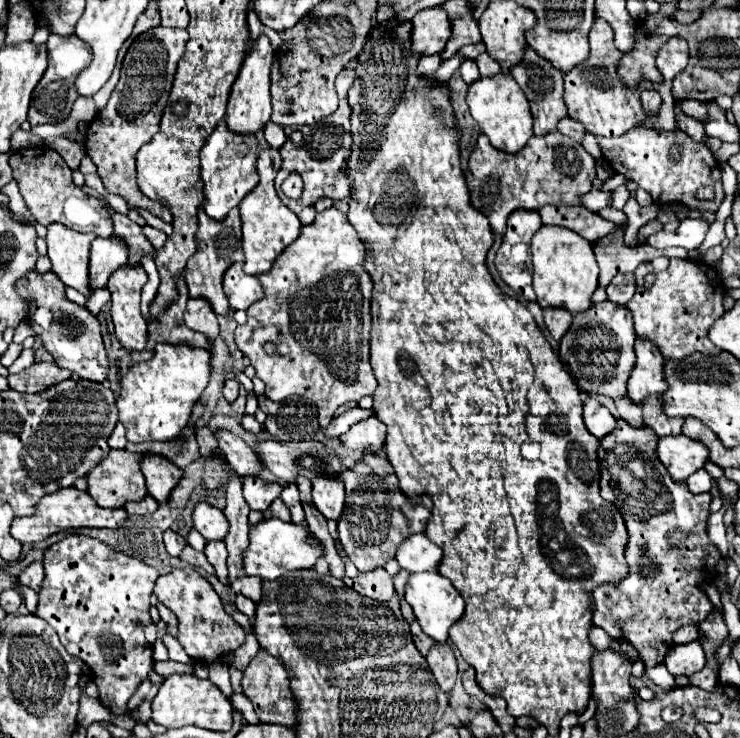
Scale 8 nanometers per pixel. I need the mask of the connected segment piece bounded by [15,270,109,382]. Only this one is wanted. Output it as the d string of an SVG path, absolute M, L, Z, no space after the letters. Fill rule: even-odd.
M29 270L23 278L17 280L15 288L19 296L29 298L29 324L35 332L35 338L39 338L43 342L43 348L55 358L55 364L59 368L75 372L79 378L105 382L109 362L101 340L99 320L85 306L79 306L65 296L65 284L59 280L59 276L55 276L51 270L43 274Z

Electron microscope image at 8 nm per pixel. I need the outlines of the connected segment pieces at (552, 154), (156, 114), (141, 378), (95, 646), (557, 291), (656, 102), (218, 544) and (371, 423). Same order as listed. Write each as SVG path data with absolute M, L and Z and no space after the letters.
M557 130L545 136L531 136L527 146L515 154L499 152L485 134L479 134L467 170L471 204L487 216L493 232L503 234L505 220L515 208L539 210L545 204L579 204L579 196L591 190L595 160L579 142Z
M155 26L129 46L123 66L121 66L121 78L115 86L107 106L95 116L95 120L89 124L89 130L85 134L85 152L95 162L97 174L101 176L105 188L113 194L123 196L131 208L147 208L153 216L161 218L163 222L171 222L171 212L159 204L147 198L141 188L137 186L137 168L135 168L135 156L139 148L149 142L155 132L159 130L159 120L163 110L157 110L157 106L165 106L169 98L169 90L173 84L173 76L177 70L177 62L181 60L185 52L189 36L183 28L165 28Z
M157 344L155 354L147 362L137 362L129 368L129 372L121 378L121 396L117 400L119 422L127 428L129 442L151 442L151 440L175 440L179 432L187 426L191 418L191 410L201 398L203 390L211 378L213 354L203 348L193 348L189 344Z
M69 534L61 542L47 548L43 566L45 578L39 590L35 614L55 628L67 652L79 656L91 668L93 680L99 688L99 702L115 716L127 714L129 698L133 696L137 686L147 678L153 666L153 648L145 640L143 630L147 624L151 624L149 596L155 588L159 572L153 566L141 562L139 558L115 552L115 548L111 548L109 544L83 534Z
M543 224L531 240L531 256L533 256L533 288L541 308L561 306L577 314L591 306L591 294L597 288L599 266L595 262L593 246L587 244L583 236L563 226L559 228Z
M645 90L641 94L641 104L647 116L657 116L659 114L659 106L661 106L661 96L655 90Z
M209 540L209 542L205 544L205 556L207 556L207 560L213 564L217 578L219 578L223 584L227 584L227 566L225 566L227 548L225 548L223 540Z
M375 416L361 420L341 436L341 442L353 450L369 448L373 452L379 452L385 442L385 424Z

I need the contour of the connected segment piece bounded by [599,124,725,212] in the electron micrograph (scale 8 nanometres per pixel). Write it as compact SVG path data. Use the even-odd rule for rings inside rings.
M641 124L637 128L631 128L629 132L617 136L617 138L599 138L599 146L603 152L605 162L611 166L615 174L623 174L637 182L641 188L645 188L655 204L671 204L671 202L683 202L691 210L717 210L721 204L723 186L721 186L721 166L715 160L713 152L701 144L695 142L691 136L687 136L683 130L655 130L647 124ZM673 142L681 142L683 146L683 158L675 164L669 160L669 146ZM699 188L713 188L715 198L713 200L699 200L695 192Z

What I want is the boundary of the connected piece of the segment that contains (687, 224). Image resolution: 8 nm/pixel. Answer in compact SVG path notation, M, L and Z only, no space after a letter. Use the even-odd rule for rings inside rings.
M685 218L685 220L681 220L681 224L675 232L661 230L661 232L649 236L647 242L657 250L663 250L669 246L681 246L687 250L695 250L705 240L707 230L709 230L709 222L705 218Z

